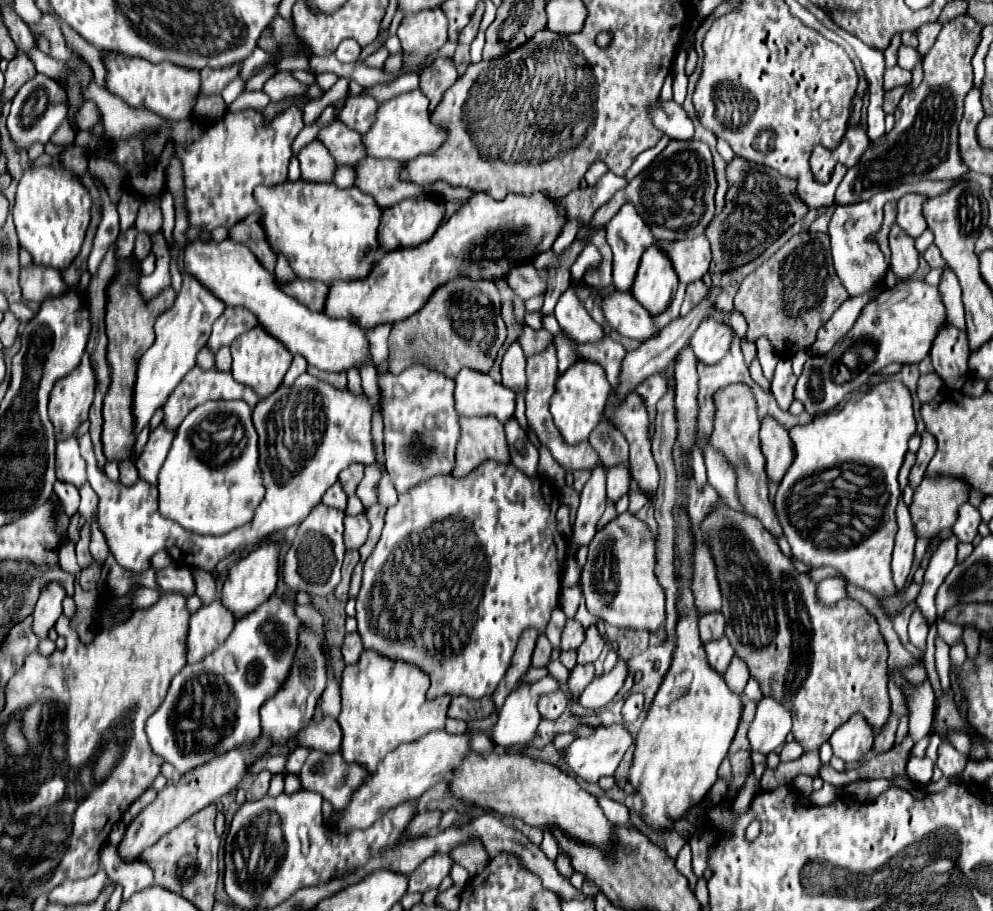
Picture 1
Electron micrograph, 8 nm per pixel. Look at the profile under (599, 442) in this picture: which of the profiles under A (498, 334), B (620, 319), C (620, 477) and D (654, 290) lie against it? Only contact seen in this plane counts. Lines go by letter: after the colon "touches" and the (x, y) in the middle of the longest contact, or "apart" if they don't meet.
A: apart
B: apart
C: touches (618, 464)
D: apart

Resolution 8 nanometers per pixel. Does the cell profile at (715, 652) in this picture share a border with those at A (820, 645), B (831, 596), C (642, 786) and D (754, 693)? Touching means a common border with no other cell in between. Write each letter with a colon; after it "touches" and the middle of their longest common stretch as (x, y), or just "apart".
A: touches (730, 644)
B: apart
C: touches (709, 661)
D: apart

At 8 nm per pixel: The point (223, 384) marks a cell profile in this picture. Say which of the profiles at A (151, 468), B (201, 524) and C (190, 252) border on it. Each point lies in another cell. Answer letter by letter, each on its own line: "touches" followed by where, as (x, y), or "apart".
A: touches (167, 427)
B: touches (214, 399)
C: apart

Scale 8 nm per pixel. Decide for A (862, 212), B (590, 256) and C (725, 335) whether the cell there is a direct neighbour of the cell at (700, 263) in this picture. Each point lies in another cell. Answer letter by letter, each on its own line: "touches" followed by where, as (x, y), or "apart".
A: apart
B: apart
C: apart

